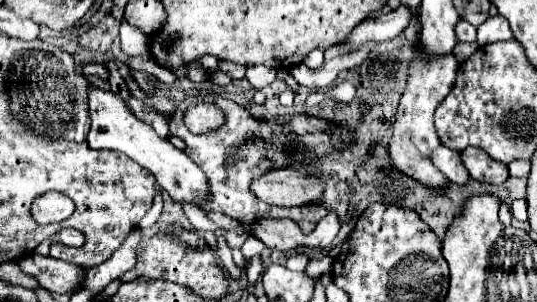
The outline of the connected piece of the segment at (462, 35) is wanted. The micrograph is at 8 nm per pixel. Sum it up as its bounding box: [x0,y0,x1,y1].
[456,20,476,42]

